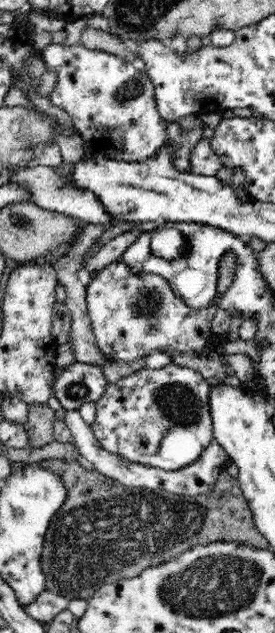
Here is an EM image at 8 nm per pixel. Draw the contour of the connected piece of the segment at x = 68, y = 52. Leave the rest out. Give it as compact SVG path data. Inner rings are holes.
M50 43L39 55L46 69L57 73L57 82L49 95L50 103L65 110L73 119L76 133L86 143L85 154L96 158L112 158L119 162L143 162L153 158L166 144L175 144L173 149L173 166L181 172L191 173L189 159L191 150L203 139L204 126L195 130L183 130L178 122L163 119L157 110L154 85L139 64L134 64L121 56L97 49L89 49L78 43L73 45Z

